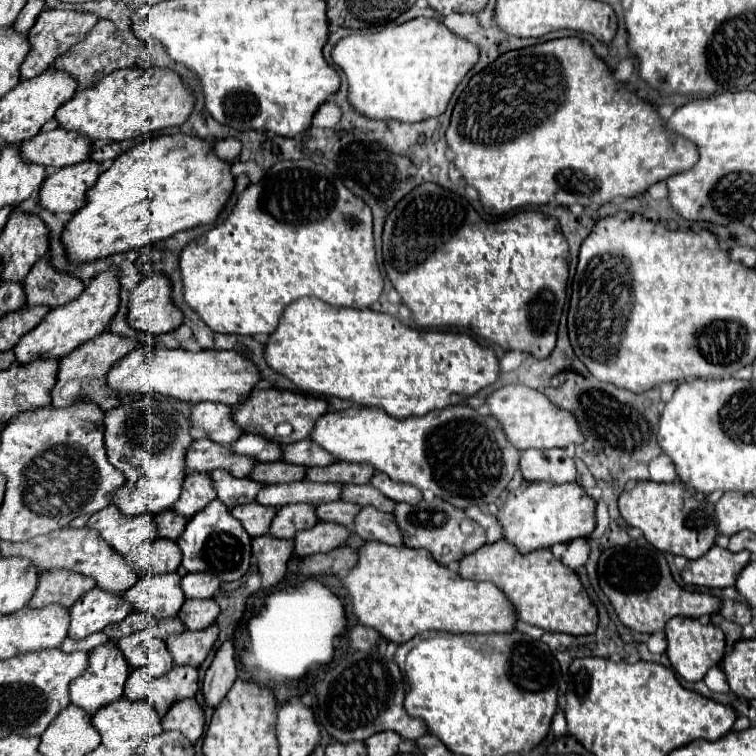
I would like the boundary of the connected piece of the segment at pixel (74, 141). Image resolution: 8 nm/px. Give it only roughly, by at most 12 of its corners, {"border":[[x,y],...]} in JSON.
{"border":[[41,131],[19,145],[23,161],[51,171],[89,159],[87,137]]}

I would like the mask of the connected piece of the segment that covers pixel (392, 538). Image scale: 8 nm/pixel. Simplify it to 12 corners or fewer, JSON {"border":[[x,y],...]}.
{"border":[[361,507],[353,531],[365,541],[403,545],[395,517]]}

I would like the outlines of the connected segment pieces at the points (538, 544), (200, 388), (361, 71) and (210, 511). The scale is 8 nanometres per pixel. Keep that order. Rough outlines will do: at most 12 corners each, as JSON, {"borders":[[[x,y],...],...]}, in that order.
{"borders":[[[523,483],[495,517],[527,555],[591,535],[577,483]],[[137,347],[107,373],[119,395],[243,403],[257,367],[235,351]],[[417,17],[341,39],[367,119],[445,111],[479,49]],[[213,499],[177,539],[189,573],[241,579],[251,537]]]}

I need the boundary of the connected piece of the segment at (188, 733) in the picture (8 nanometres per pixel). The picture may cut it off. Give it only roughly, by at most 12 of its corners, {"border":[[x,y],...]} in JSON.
{"border":[[193,699],[177,701],[161,719],[191,743],[203,735],[205,717]]}

